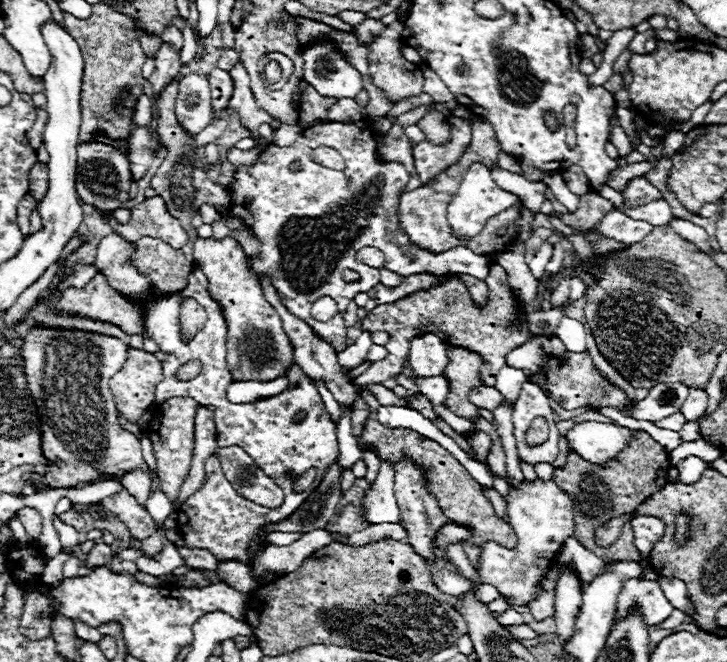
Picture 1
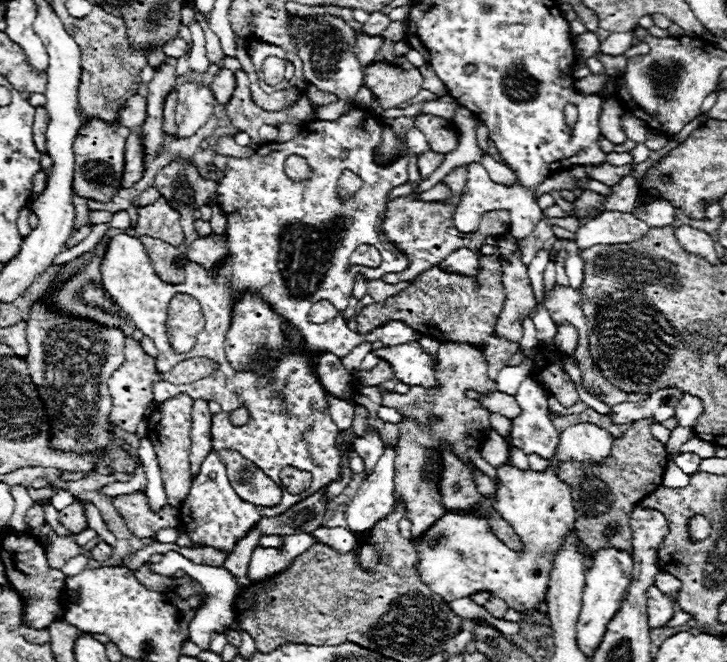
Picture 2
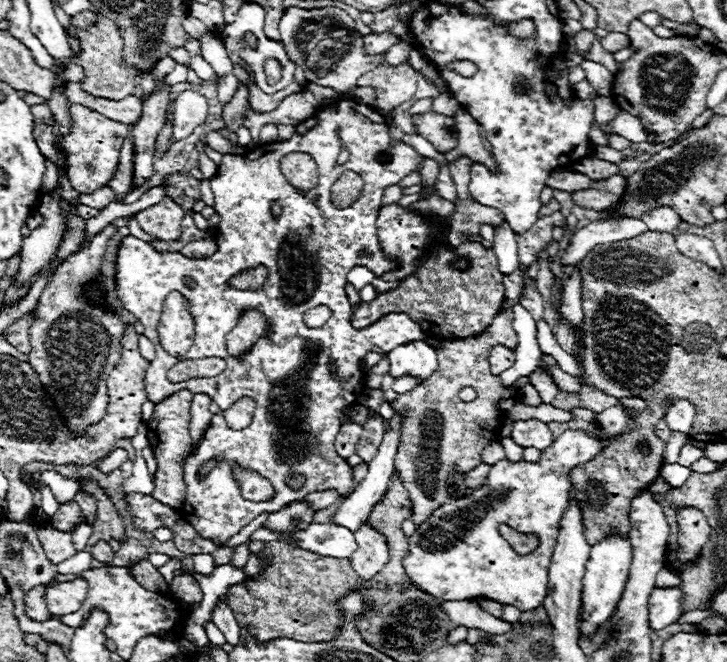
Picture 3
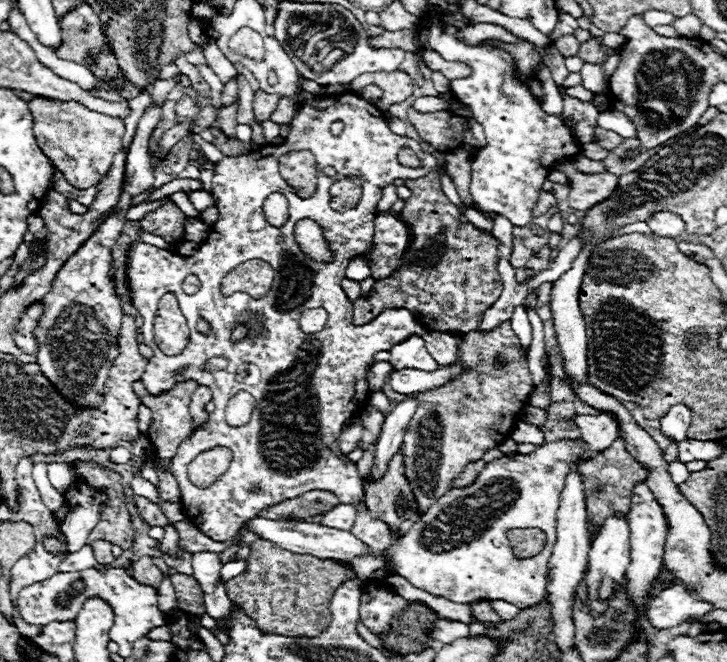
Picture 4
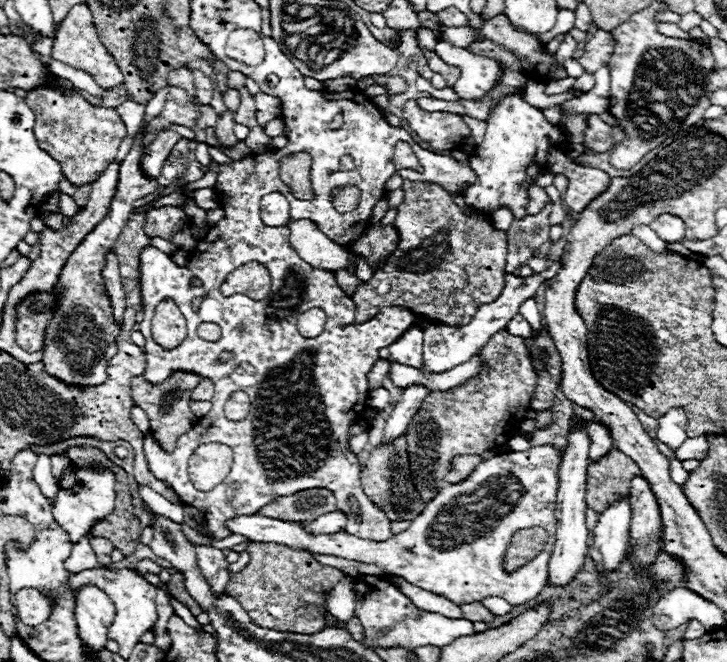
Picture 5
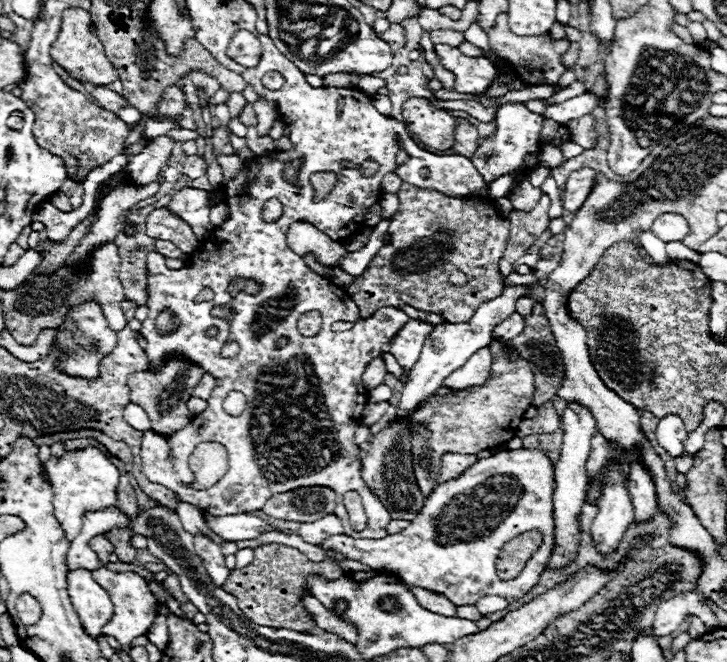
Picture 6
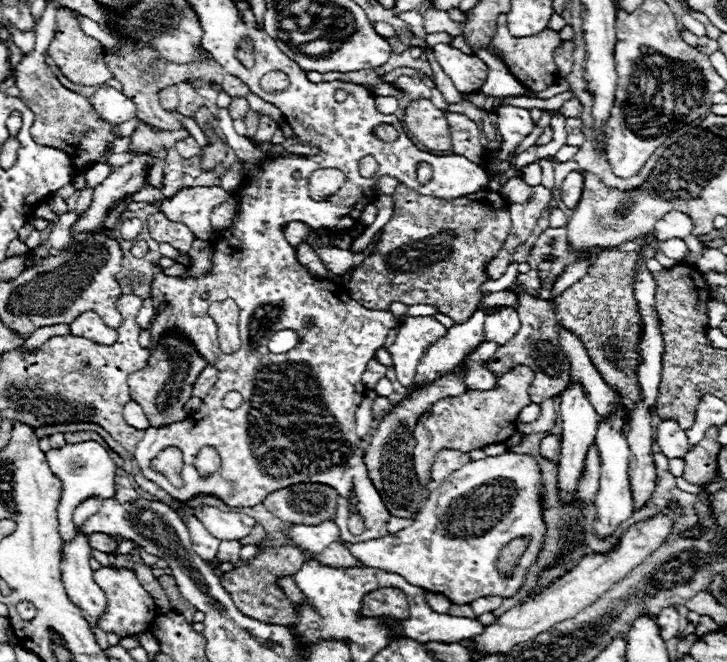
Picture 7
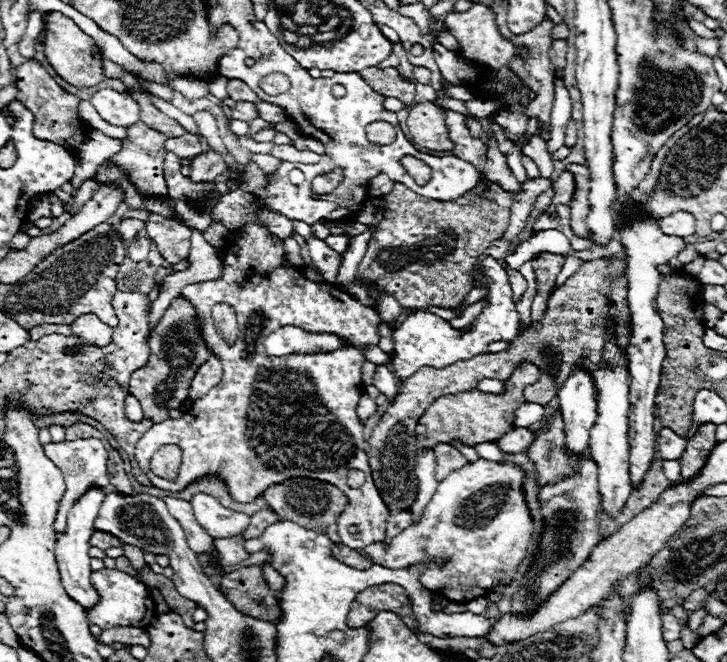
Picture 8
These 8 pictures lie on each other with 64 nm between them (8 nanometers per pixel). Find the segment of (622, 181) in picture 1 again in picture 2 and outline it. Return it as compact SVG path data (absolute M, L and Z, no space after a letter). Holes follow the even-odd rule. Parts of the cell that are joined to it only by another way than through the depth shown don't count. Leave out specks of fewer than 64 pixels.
M604 164L604 166L600 166L600 168L584 168L584 170L586 170L586 174L588 174L590 178L596 178L596 180L604 182L606 186L614 186L614 184L618 184L618 182L622 180L622 176L628 176L628 174L634 170L634 166L632 166L632 164L630 164L630 166Z

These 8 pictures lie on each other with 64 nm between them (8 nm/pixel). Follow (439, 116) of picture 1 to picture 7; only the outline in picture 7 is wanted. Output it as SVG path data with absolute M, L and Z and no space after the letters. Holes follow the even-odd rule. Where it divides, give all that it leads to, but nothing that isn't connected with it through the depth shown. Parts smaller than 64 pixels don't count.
M412 100L406 106L404 124L412 134L414 142L420 142L430 150L452 148L446 116L430 100Z

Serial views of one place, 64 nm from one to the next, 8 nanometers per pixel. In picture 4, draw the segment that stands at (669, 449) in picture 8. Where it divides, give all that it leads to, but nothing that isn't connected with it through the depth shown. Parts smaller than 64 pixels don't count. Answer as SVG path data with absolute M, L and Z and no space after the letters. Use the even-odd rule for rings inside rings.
M676 404L676 406L670 408L668 414L660 420L660 428L662 428L662 432L664 432L668 438L674 438L674 440L680 442L680 440L686 438L690 420L692 420L690 408L684 406L684 404Z

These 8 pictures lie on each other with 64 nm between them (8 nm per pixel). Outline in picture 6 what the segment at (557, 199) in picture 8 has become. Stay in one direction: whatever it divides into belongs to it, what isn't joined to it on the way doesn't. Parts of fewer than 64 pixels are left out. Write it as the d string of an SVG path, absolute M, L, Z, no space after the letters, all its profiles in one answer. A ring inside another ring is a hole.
M580 168L580 170L570 172L570 178L568 178L568 182L564 186L564 194L562 194L564 208L568 212L578 212L582 208L582 204L586 202L588 194L592 192L592 188L596 184L596 176L598 176L598 172L590 170L590 168Z

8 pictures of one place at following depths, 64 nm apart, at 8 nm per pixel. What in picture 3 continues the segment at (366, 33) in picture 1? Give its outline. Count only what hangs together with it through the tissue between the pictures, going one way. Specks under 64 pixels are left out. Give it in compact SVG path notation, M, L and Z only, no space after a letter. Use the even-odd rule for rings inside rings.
M390 6L390 8L386 8L386 10L374 14L374 22L370 24L370 28L372 28L372 32L380 34L380 32L390 30L396 22L400 22L398 16L396 16L396 6Z

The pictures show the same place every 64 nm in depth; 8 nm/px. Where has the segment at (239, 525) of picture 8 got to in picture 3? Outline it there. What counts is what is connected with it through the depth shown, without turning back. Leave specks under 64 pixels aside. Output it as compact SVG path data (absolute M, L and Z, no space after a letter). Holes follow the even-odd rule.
M566 430L560 434L554 444L542 452L542 460L538 464L530 462L510 462L500 460L490 468L488 482L480 490L474 490L466 498L450 498L444 506L434 510L434 514L416 528L410 538L410 556L404 558L404 568L410 580L432 596L448 602L448 600L470 600L484 596L488 600L496 600L502 604L516 606L520 612L534 610L542 606L548 590L548 566L552 560L552 552L560 532L560 520L568 510L568 472L584 462L590 462L604 450L604 442L598 436L592 436L586 430ZM310 524L302 532L294 532L294 534L276 532L276 534L284 536L284 538L296 536L300 540L300 548L318 552L322 556L350 558L352 552L358 548L354 534L350 530L346 530L342 526L334 526L334 524ZM498 524L508 524L514 530L522 530L522 534L538 534L538 548L532 554L518 556L508 542L498 534Z

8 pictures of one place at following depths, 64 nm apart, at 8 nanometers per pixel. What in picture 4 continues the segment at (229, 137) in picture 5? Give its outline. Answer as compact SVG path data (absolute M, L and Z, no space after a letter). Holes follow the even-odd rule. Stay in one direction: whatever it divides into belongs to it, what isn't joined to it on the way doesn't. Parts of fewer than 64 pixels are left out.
M238 102L230 104L230 106L224 106L220 112L218 112L218 128L226 134L226 136L234 136L234 128L238 126L236 122L236 114L238 114Z

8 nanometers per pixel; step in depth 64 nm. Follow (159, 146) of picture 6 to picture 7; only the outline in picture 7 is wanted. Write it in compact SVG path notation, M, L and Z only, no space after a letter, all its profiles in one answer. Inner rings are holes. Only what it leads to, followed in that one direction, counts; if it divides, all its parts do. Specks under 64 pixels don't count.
M136 156L116 172L112 172L92 194L92 202L82 214L82 218L72 226L72 236L82 232L92 232L96 226L100 226L106 210L124 196L138 192L146 186L146 174L148 174L148 160L150 156Z

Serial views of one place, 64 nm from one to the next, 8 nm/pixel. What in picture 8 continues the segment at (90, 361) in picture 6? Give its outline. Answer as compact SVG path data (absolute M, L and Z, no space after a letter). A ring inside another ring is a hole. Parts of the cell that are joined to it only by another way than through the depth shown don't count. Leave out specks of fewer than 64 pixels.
M84 314L78 320L74 320L70 326L74 330L74 336L78 336L82 340L96 340L102 346L110 344L112 336L114 336L114 328L100 322L100 318L96 314Z

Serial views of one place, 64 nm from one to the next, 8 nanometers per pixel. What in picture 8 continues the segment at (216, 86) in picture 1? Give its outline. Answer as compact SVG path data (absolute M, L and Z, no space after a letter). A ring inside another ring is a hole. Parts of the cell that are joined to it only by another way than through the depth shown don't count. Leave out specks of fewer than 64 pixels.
M236 102L234 106L232 106L232 118L234 120L244 120L244 122L250 122L250 120L254 120L254 118L258 118L258 112L256 112L256 108L254 108L254 104L252 102Z

